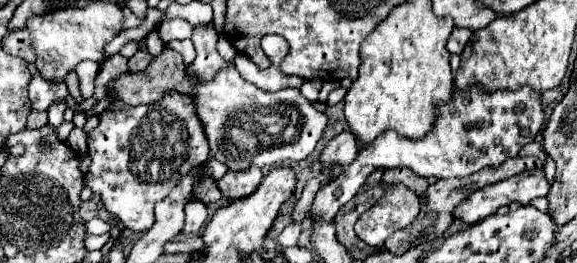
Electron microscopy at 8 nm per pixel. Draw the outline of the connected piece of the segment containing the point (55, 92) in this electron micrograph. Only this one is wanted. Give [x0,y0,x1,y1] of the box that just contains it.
[28,72,69,110]

